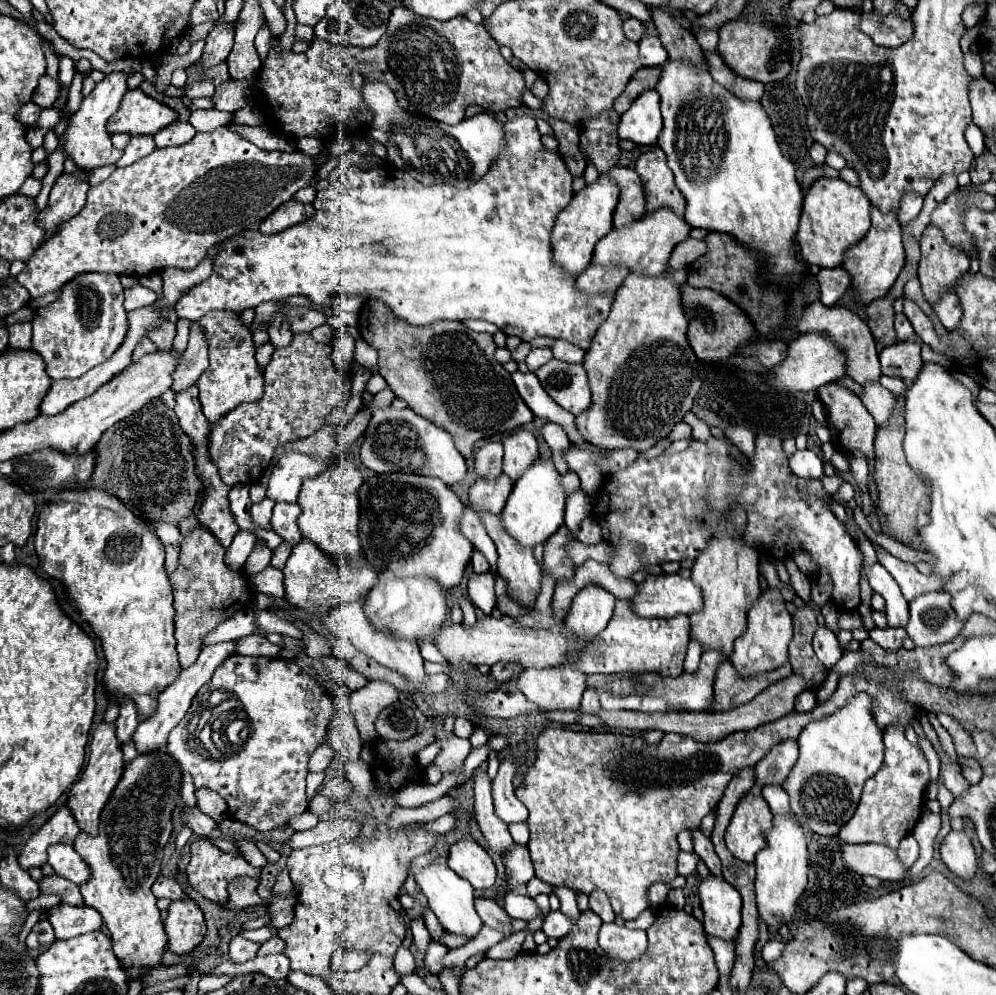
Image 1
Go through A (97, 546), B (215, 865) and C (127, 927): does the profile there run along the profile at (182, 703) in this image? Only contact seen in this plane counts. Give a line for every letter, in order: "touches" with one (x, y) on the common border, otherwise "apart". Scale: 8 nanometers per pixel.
A: touches (158, 696)
B: apart
C: touches (152, 752)

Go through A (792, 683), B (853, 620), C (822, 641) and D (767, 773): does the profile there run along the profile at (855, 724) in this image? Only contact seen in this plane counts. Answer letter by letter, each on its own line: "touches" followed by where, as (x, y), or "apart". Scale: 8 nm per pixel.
A: apart
B: apart
C: apart
D: touches (795, 763)

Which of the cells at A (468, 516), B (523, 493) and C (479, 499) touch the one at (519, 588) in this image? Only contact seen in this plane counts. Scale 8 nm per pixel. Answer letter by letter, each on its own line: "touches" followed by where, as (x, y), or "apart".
A: touches (490, 538)
B: touches (512, 537)
C: touches (489, 512)

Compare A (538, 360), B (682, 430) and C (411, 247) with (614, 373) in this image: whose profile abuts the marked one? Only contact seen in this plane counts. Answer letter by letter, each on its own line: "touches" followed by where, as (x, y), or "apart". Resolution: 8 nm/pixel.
A: apart
B: touches (673, 428)
C: touches (602, 322)

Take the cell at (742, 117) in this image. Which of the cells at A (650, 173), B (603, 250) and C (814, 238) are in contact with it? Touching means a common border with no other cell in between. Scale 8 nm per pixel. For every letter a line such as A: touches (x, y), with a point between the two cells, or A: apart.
A: touches (672, 173)
B: touches (687, 222)
C: touches (800, 216)

